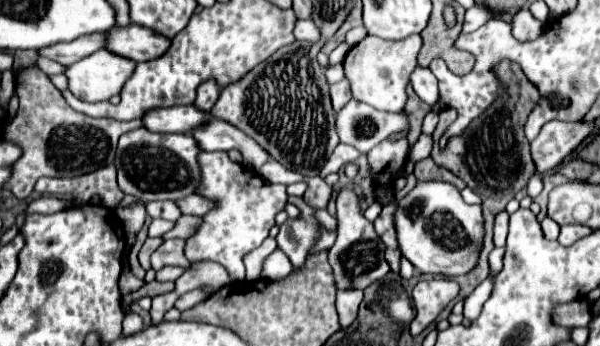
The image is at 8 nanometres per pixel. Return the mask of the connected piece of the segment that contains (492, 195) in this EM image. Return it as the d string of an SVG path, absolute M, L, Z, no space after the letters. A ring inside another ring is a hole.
M502 61L498 63L498 77L502 81L502 97L496 105L492 105L484 115L478 117L476 121L476 133L474 133L474 149L470 153L470 149L466 148L466 140L464 142L459 137L449 144L444 151L438 149L438 139L444 133L444 129L454 121L456 113L454 109L444 109L440 113L440 123L432 135L434 145L431 154L437 155L434 162L440 167L450 169L456 177L460 177L468 187L472 187L472 191L476 195L482 197L486 209L484 209L484 221L486 221L486 237L484 237L484 247L480 253L480 263L478 269L474 269L474 273L468 273L468 277L456 277L458 285L460 285L460 295L458 301L466 299L476 285L480 285L486 277L488 277L488 253L494 249L492 243L492 227L494 227L494 217L504 211L506 203L510 199L514 199L514 195L524 189L534 173L534 163L530 157L530 143L524 137L524 123L528 119L528 115L532 113L532 109L538 105L540 101L540 93L536 89L536 85L522 73L518 63L512 61ZM470 155L472 155L472 169L470 169Z

